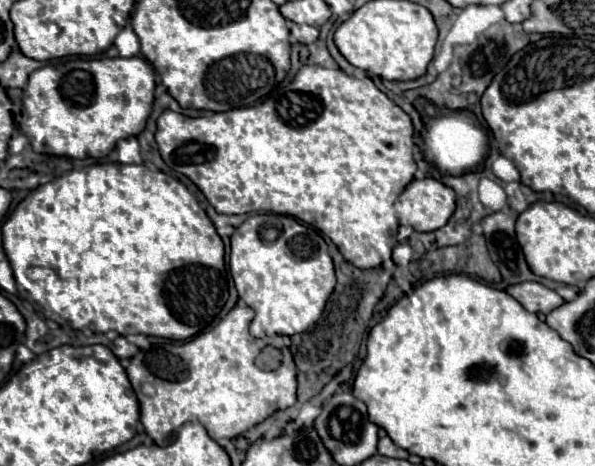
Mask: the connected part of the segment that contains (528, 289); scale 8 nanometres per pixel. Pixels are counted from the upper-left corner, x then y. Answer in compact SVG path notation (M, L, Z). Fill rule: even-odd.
M518 283L506 289L530 313L548 315L552 309L564 305L564 299L542 283Z

